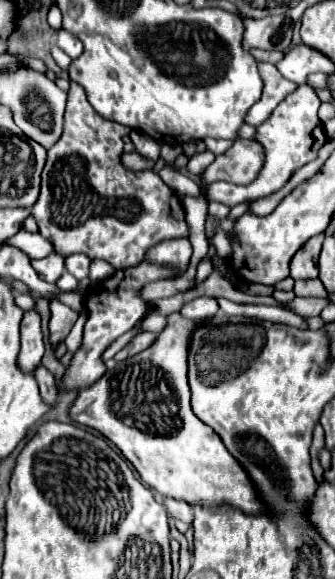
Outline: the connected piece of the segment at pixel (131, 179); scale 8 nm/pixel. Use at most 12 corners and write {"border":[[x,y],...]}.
{"border":[[72,82],[32,216],[60,256],[136,266],[188,238],[178,194],[122,164],[128,126]]}

